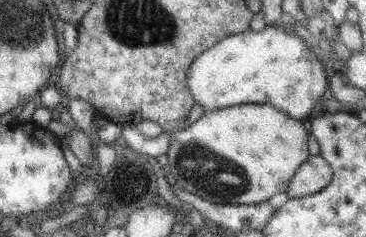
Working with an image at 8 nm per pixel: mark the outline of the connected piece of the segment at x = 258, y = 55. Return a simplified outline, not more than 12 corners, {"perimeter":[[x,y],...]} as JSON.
{"perimeter":[[285,27],[228,35],[186,70],[204,112],[304,120],[328,89]]}

